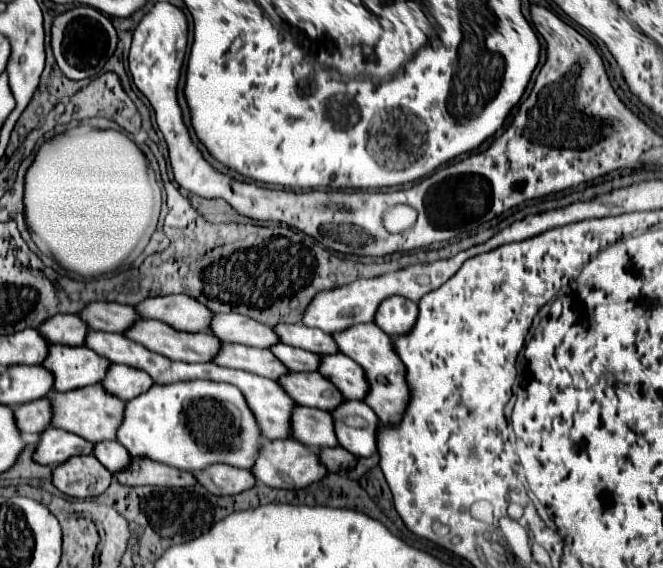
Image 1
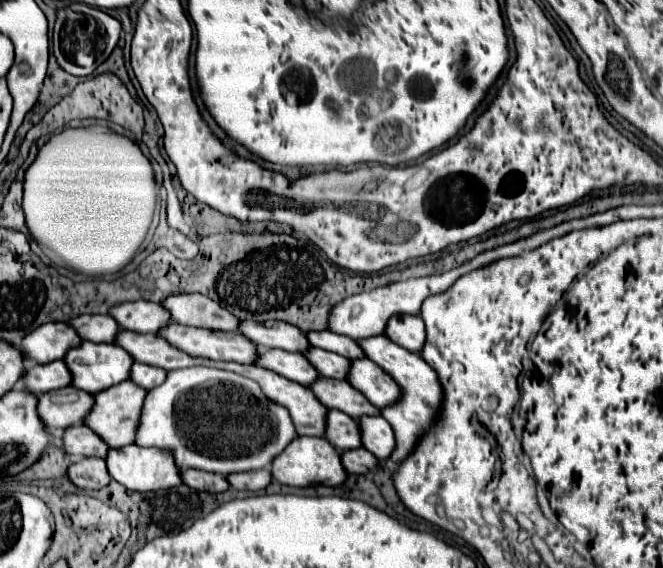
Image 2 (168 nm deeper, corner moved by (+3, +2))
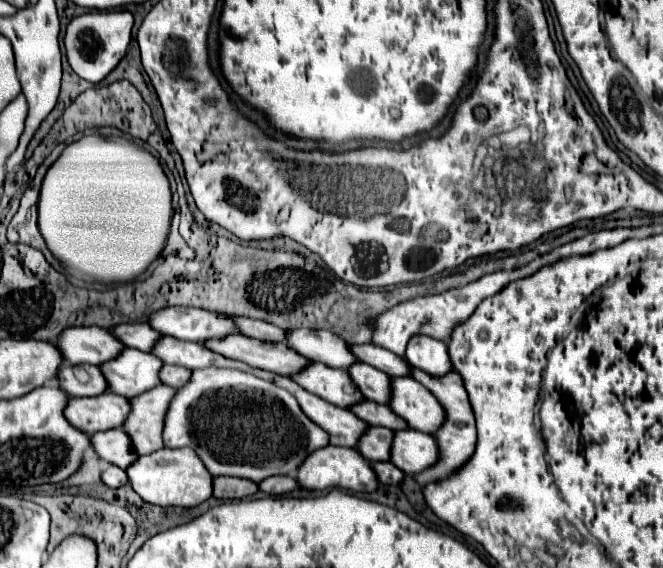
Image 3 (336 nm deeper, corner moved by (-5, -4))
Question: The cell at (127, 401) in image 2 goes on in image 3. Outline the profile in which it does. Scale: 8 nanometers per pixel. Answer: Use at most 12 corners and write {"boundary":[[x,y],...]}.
{"boundary":[[176,388],[132,398],[124,422],[140,456],[164,448],[162,430]]}

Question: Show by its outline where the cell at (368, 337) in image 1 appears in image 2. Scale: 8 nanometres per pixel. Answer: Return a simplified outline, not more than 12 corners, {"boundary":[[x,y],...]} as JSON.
{"boundary":[[384,334],[360,348],[400,386],[380,416],[394,430],[398,464],[432,426],[438,376]]}

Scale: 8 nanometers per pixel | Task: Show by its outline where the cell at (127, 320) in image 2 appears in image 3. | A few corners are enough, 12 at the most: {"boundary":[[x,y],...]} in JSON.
{"boundary":[[186,306],[152,314],[160,334],[200,344],[238,332],[232,316]]}

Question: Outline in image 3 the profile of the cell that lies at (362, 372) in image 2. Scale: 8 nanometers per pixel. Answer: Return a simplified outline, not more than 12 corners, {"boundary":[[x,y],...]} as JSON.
{"boundary":[[392,378],[390,408],[420,432],[444,424],[442,404],[414,378]]}

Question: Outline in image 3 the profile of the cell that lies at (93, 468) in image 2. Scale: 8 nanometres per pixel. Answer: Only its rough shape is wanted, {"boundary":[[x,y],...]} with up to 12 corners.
{"boundary":[[118,466],[102,472],[102,480],[110,488],[128,484],[128,474]]}

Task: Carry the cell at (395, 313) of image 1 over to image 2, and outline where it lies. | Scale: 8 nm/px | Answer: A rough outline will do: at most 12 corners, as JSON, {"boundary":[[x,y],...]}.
{"boundary":[[420,316],[390,318],[384,332],[398,346],[420,352],[426,340]]}

